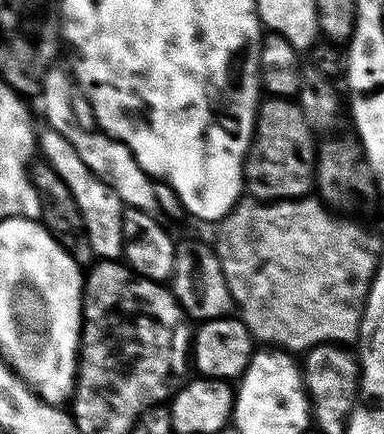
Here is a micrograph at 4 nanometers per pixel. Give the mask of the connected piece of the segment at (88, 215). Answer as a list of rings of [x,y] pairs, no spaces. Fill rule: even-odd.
[[[52,127],[46,128],[46,133],[42,132],[39,137],[39,153],[48,164],[53,166],[53,170],[67,183],[79,211],[83,215],[83,223],[87,235],[91,239],[91,247],[94,254],[101,259],[117,259],[123,253],[123,202],[117,196],[117,192],[110,187],[109,182],[101,177],[97,177],[79,159],[79,151],[63,135],[59,135]]]

